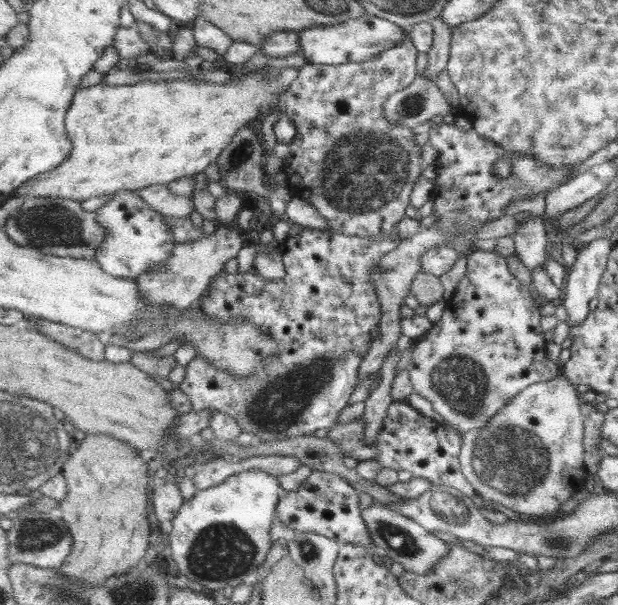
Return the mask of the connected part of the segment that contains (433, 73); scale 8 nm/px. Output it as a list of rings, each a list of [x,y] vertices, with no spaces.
[[[441,16],[433,19],[431,24],[434,26],[434,43],[428,52],[428,64],[423,76],[435,80],[446,74],[452,51],[453,28]]]

